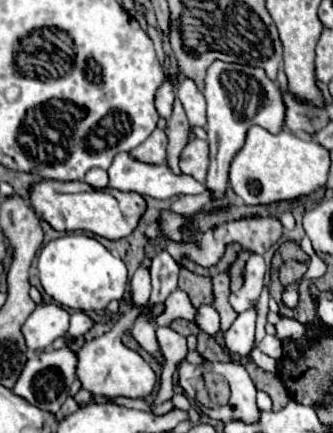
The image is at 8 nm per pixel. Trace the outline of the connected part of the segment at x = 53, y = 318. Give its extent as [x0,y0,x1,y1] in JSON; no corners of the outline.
[21,286,69,351]

